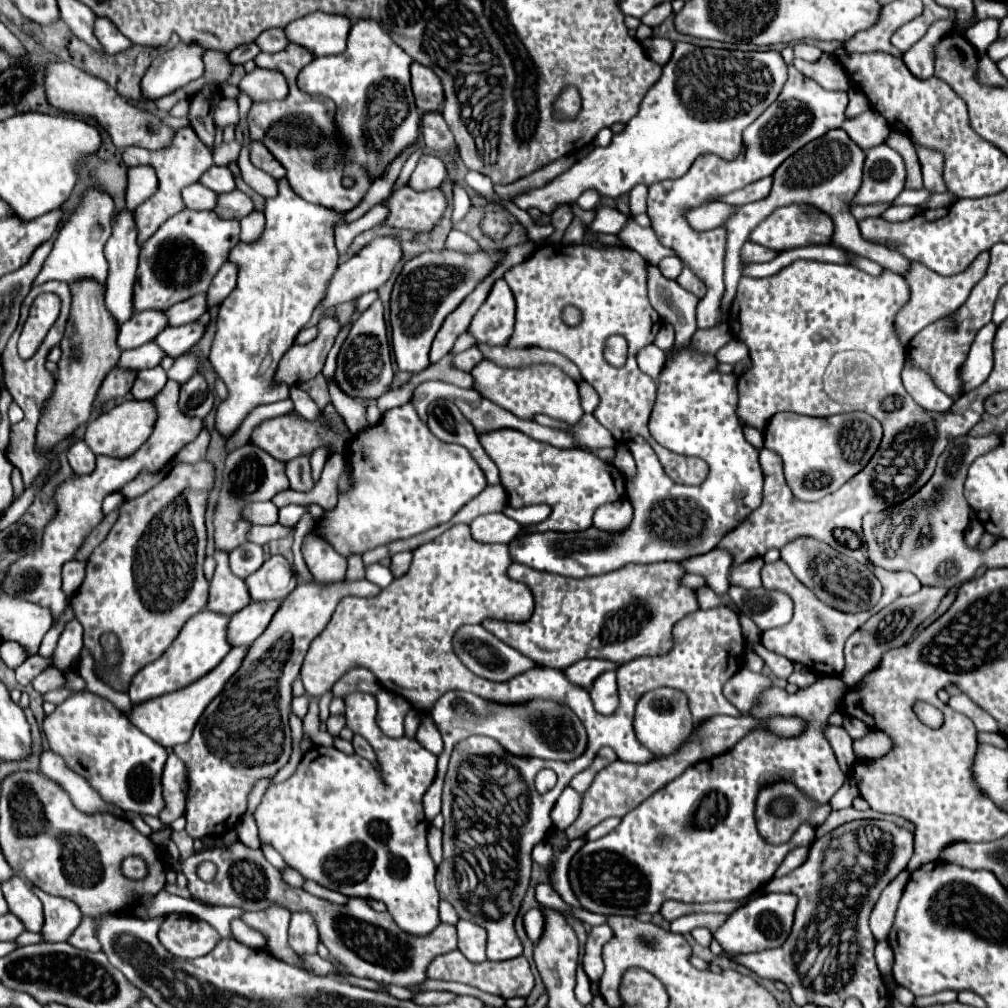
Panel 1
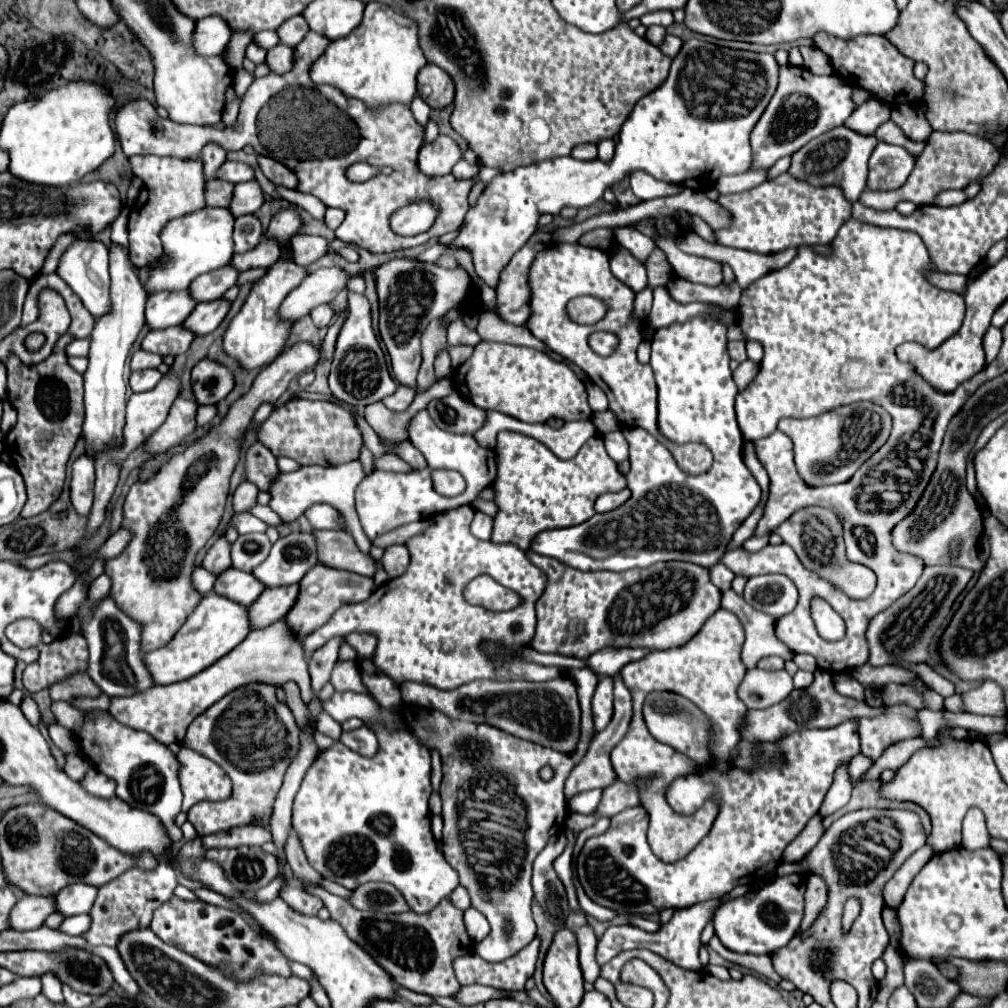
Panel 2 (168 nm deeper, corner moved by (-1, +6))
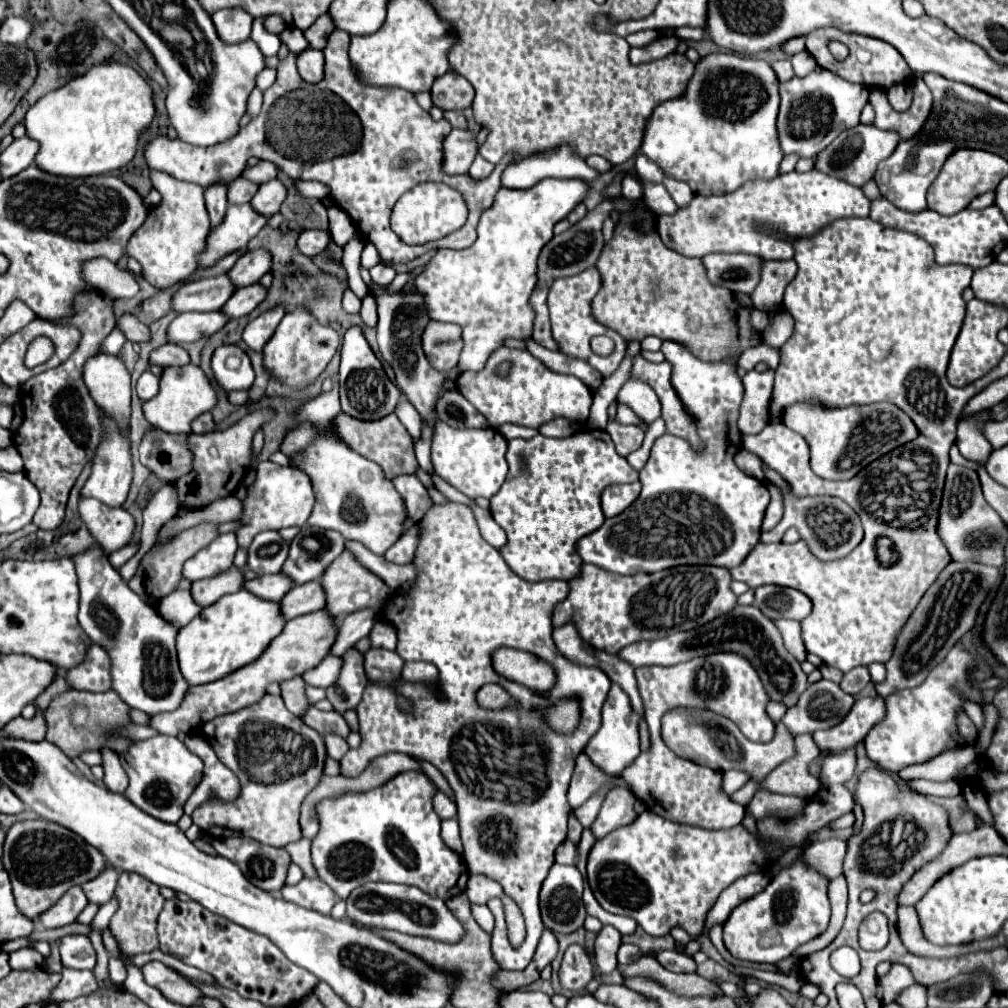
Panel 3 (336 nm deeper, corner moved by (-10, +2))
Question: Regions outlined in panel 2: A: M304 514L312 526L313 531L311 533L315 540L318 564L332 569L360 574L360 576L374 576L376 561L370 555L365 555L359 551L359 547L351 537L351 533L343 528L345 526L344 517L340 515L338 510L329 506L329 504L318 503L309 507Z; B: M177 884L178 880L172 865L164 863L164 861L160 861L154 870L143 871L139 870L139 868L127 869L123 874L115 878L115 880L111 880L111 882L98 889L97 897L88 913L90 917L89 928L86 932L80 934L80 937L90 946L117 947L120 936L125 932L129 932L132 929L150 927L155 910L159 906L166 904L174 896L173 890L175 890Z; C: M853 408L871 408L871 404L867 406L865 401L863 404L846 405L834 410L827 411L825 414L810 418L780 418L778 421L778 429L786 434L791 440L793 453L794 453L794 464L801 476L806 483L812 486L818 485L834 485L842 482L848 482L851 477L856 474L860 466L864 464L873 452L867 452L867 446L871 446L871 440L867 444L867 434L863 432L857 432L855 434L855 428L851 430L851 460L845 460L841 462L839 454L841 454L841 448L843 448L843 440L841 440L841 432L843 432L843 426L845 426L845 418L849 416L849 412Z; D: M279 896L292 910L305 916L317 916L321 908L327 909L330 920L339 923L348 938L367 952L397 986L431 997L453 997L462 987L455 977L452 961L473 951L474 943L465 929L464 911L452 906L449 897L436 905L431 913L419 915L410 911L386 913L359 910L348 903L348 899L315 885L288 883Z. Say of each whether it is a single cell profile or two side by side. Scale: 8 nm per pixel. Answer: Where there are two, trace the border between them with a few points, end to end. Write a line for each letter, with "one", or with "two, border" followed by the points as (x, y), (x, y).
A: two, border (342, 528), (315, 529), (313, 531)
B: one
C: one
D: two, border (303, 886), (307, 892), (318, 897), (324, 906)

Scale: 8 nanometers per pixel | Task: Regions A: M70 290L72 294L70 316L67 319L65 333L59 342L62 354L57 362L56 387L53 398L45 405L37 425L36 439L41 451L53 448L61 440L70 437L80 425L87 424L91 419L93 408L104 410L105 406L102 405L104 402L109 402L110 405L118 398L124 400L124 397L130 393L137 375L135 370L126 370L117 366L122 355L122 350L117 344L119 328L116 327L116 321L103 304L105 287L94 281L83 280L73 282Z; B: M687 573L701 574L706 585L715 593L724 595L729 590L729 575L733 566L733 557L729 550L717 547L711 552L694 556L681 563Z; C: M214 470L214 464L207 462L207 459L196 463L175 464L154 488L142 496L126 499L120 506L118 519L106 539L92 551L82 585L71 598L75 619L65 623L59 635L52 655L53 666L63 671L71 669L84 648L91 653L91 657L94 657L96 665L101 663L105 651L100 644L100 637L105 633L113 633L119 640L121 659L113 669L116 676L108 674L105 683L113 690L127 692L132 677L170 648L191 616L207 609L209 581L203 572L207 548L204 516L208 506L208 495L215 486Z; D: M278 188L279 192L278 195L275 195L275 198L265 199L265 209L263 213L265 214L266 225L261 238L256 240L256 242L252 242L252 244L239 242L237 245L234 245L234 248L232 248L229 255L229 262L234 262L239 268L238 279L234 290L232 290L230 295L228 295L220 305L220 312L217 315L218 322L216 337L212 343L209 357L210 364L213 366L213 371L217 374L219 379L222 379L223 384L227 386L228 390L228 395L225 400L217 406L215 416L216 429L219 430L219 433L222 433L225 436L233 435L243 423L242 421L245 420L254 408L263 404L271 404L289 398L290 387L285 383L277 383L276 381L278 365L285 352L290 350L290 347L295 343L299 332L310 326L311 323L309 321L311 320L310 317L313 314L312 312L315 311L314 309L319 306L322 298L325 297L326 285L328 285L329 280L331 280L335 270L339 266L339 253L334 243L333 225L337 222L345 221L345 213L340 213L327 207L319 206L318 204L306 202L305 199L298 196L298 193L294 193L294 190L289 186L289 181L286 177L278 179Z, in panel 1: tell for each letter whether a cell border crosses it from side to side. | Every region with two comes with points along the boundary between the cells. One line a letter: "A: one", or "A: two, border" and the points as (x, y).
A: two, border (116, 366), (102, 379), (92, 403), (93, 407)
B: one
C: two, border (75, 618), (82, 627), (82, 645), (84, 647)
D: one

